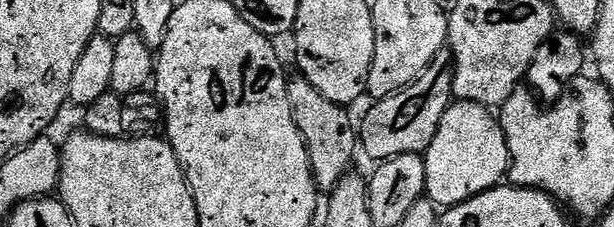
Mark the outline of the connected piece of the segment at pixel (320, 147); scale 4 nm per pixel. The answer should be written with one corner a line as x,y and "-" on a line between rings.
301,76
291,77
286,83
288,88
288,104
292,108
292,116
296,120
296,128
300,128
304,144
308,148
308,160
312,168
312,176
319,191
329,192
346,174
351,173
350,161
354,158
354,150
359,149
360,134
356,122
350,119
351,111
345,106
337,106
323,96
317,88
312,88
308,80

